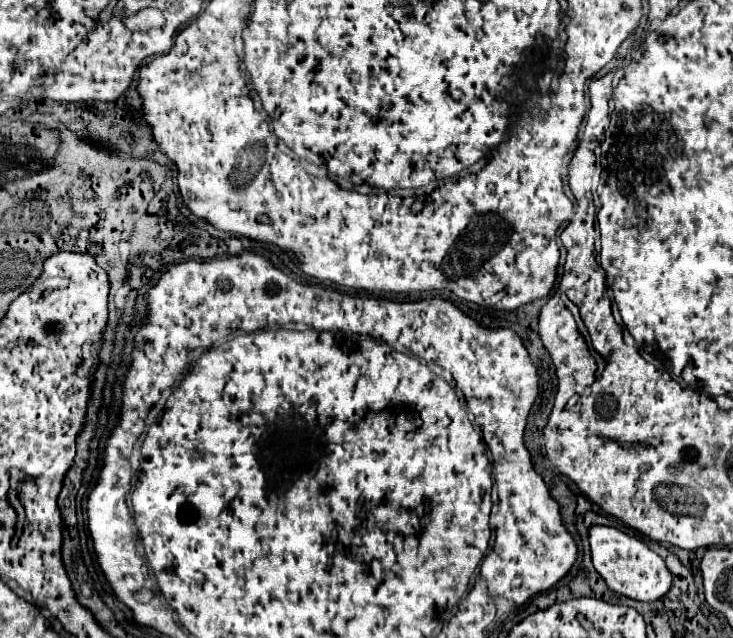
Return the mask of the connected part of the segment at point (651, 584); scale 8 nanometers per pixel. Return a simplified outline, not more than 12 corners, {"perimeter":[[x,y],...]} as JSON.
{"perimeter":[[592,526],[594,568],[650,603],[672,586],[664,560],[618,528]]}

